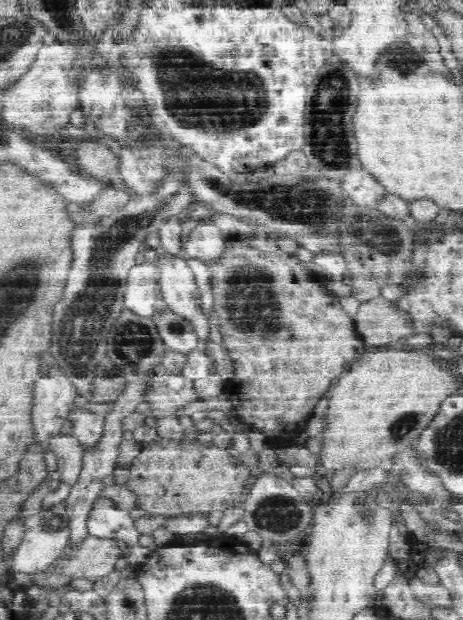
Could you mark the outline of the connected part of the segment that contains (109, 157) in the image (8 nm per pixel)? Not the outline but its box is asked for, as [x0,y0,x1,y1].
[75,139,121,179]

